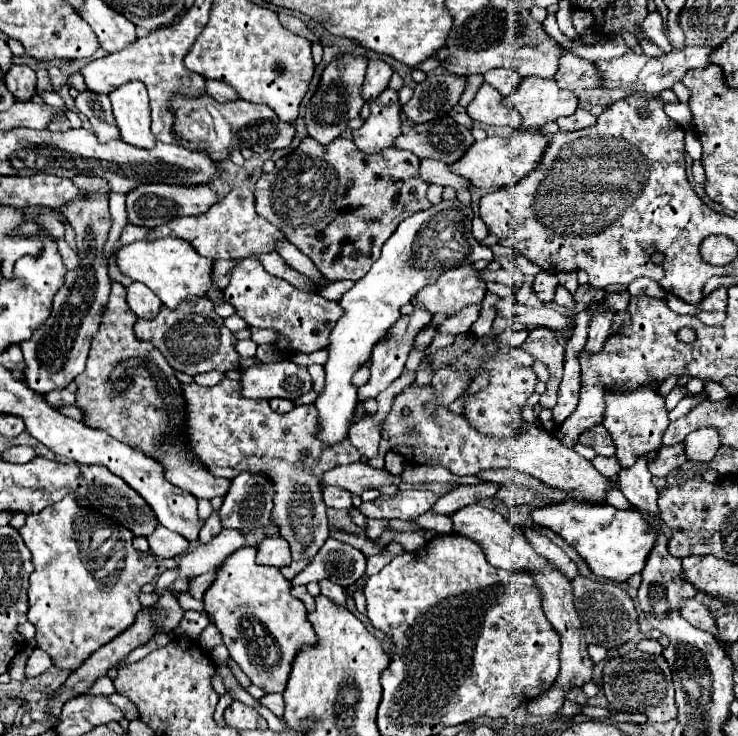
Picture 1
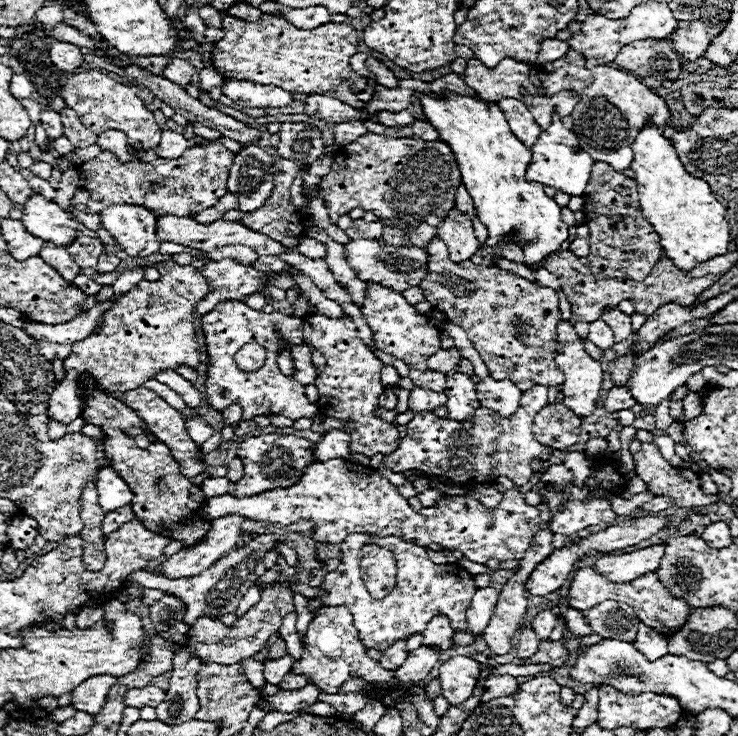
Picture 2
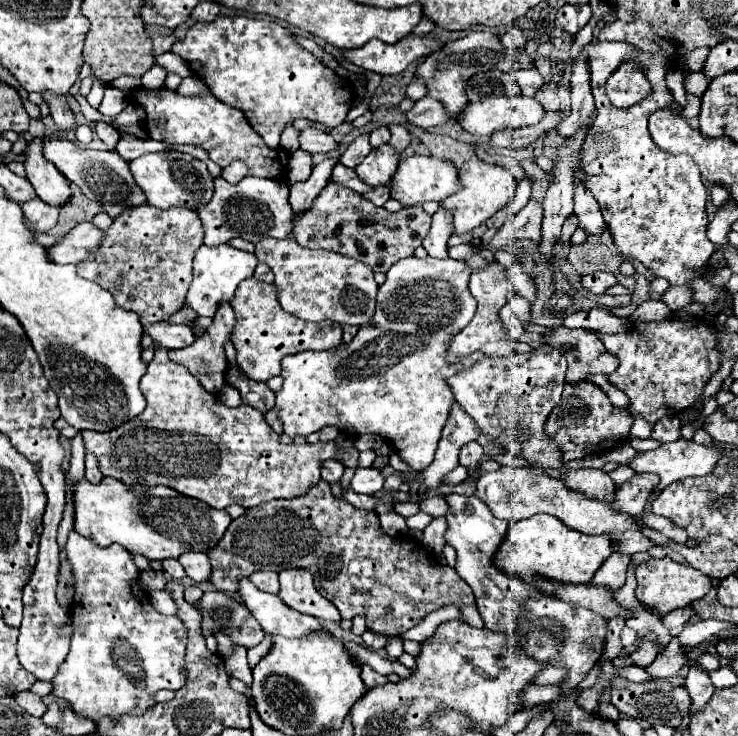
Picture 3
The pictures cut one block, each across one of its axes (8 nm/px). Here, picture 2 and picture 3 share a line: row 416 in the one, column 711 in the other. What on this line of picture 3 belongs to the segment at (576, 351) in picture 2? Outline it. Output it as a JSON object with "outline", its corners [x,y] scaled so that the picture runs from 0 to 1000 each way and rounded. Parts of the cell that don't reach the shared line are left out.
{"outline":[[[881,758],[875,761],[873,766],[864,769],[862,774],[862,788],[864,788],[864,796],[862,796],[862,813],[886,829],[886,834],[892,837],[902,837],[905,832],[916,829],[916,826],[930,826],[935,823],[938,818],[949,815],[951,810],[959,807],[959,802],[965,799],[965,788],[954,788],[954,783],[949,783],[949,777],[943,777],[940,772],[932,772],[932,769],[924,769],[924,766],[916,766],[913,761],[908,758],[897,758],[897,761],[889,761],[889,758]]]}

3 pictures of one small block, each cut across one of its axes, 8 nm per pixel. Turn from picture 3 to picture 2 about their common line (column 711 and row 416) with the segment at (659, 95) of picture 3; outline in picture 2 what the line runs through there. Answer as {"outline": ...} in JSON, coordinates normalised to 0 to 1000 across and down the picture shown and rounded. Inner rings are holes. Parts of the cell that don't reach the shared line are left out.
{"outline":[[[304,410],[295,413],[290,421],[276,427],[271,432],[274,451],[279,457],[279,481],[282,481],[282,505],[279,505],[279,546],[285,554],[301,560],[312,549],[322,549],[328,554],[328,571],[344,571],[347,565],[369,565],[379,563],[393,571],[404,568],[425,568],[431,563],[428,549],[420,549],[412,524],[401,519],[396,511],[385,511],[377,503],[377,484],[379,484],[379,470],[388,467],[390,473],[396,470],[409,470],[412,457],[409,457],[409,432],[401,429],[388,429],[379,424],[350,424],[336,418],[331,410]],[[339,465],[350,465],[360,476],[360,489],[358,497],[344,503],[344,505],[328,505],[320,497],[317,481]]]}

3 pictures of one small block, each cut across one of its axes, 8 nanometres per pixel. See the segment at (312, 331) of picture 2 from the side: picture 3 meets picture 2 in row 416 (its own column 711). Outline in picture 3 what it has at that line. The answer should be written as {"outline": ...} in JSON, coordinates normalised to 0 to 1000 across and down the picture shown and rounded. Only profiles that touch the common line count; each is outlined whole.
{"outline":[[[938,432],[938,435],[897,435],[897,438],[878,438],[878,440],[856,440],[854,446],[851,446],[851,451],[848,454],[832,454],[832,457],[813,457],[816,459],[816,465],[818,465],[818,470],[824,473],[824,478],[829,478],[837,489],[840,489],[840,497],[837,497],[837,503],[835,505],[829,505],[827,511],[824,511],[824,516],[827,516],[827,522],[832,522],[837,530],[843,530],[851,541],[854,541],[854,554],[851,554],[851,560],[856,563],[856,565],[870,565],[870,568],[875,568],[881,576],[889,576],[894,568],[900,568],[900,565],[916,565],[919,560],[924,560],[924,557],[930,557],[930,554],[938,554],[938,552],[943,552],[943,549],[949,549],[949,535],[954,533],[954,524],[957,524],[957,519],[965,514],[965,508],[967,505],[973,505],[976,503],[976,478],[970,476],[970,459],[967,459],[967,454],[965,454],[965,448],[962,448],[962,443],[951,435],[951,432]]]}

